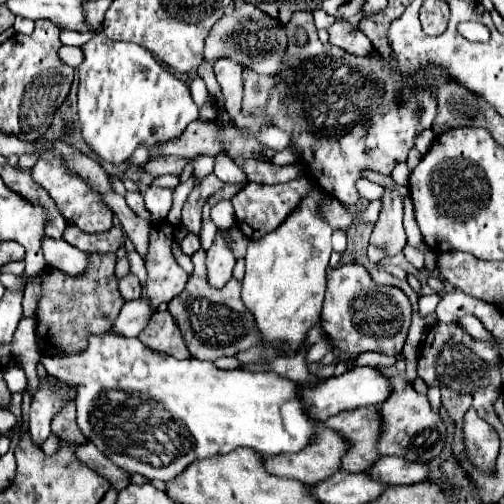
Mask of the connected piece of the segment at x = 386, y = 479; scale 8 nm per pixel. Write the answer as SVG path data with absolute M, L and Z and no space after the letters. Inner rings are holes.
M384 457L378 459L376 465L368 469L368 473L386 485L412 485L412 483L426 481L430 475L430 467L428 463Z

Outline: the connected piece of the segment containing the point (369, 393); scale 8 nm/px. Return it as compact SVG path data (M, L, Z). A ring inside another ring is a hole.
M354 367L354 369L348 369L346 373L342 373L340 377L324 379L312 387L302 385L302 389L304 389L304 395L302 395L304 403L308 403L308 409L306 409L308 415L312 415L312 419L318 419L324 423L328 417L332 417L340 411L384 403L384 399L388 399L388 393L392 393L392 383L376 367Z

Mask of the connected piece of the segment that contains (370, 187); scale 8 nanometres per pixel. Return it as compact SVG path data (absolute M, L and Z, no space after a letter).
M358 179L356 181L356 189L358 189L358 195L362 199L368 199L368 201L374 201L374 199L380 199L384 195L384 189L378 185L378 183L372 183L368 179Z

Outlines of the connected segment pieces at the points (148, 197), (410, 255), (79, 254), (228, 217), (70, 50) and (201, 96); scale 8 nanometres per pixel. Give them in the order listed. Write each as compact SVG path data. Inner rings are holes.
M148 187L144 193L144 203L148 207L148 213L152 215L152 223L160 223L166 219L170 207L172 207L172 193L174 189L164 187Z
M407 244L403 249L403 253L405 258L408 259L408 263L412 263L418 269L424 269L424 253L420 249Z
M42 239L42 251L46 257L46 265L52 269L58 269L70 277L82 275L84 269L88 269L90 255L68 245L64 239Z
M222 201L210 209L210 217L216 223L216 227L230 227L234 221L234 207L228 201Z
M62 45L60 51L58 51L58 57L60 57L60 61L64 65L70 65L72 69L78 69L80 63L82 63L82 51L80 51L80 47L66 47L66 45Z
M198 76L198 78L193 79L189 85L189 89L194 102L200 109L207 102L209 94L202 78Z

